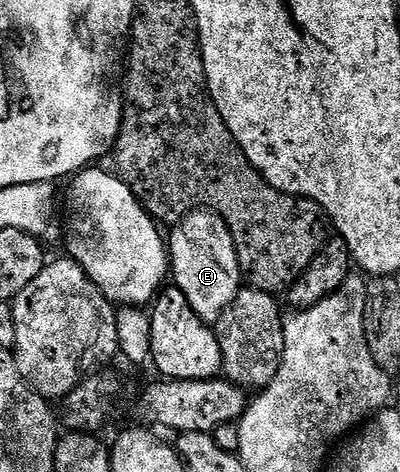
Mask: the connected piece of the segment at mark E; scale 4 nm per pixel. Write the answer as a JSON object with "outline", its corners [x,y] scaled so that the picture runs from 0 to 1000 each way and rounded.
{"outline":[[[485,445],[430,477],[433,494],[418,500],[418,532],[430,600],[453,617],[458,631],[500,678],[540,682],[563,661],[563,650],[593,627],[608,602],[603,566],[588,538],[588,521],[568,479],[548,458],[520,445]]]}

